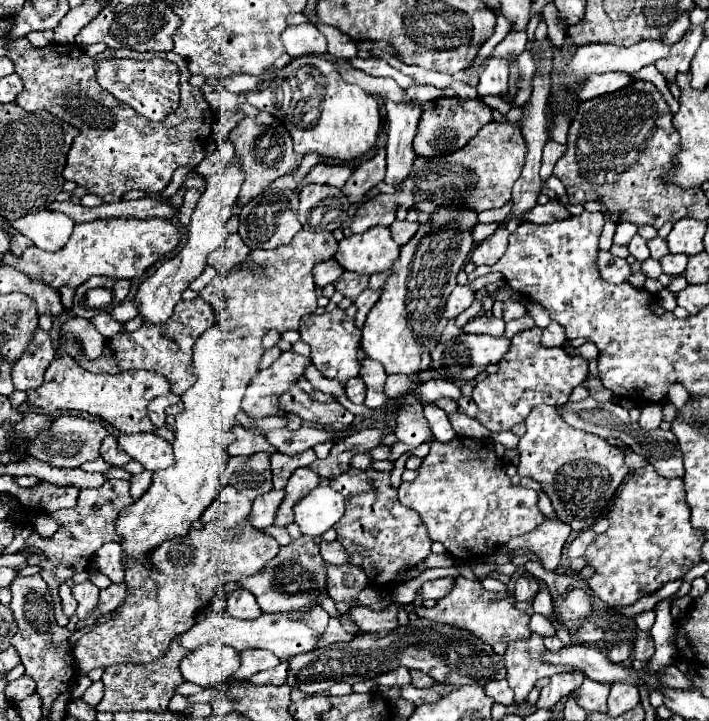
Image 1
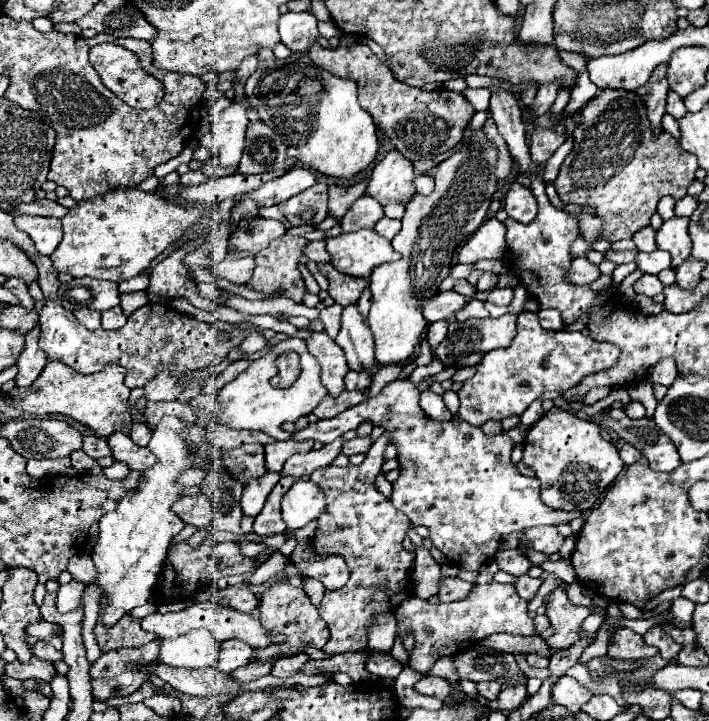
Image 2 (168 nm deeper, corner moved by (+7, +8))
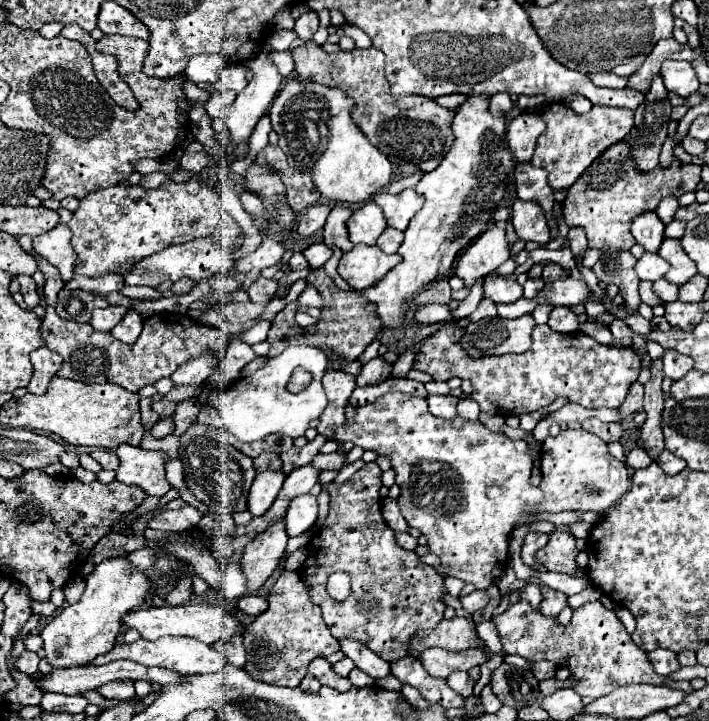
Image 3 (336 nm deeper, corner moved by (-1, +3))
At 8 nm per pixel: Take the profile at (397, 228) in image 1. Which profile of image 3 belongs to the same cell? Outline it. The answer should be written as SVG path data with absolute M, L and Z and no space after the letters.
M386 228L386 230L380 234L380 238L378 238L376 244L378 244L386 254L394 254L394 252L400 248L402 240L404 240L404 232L396 232L394 228Z

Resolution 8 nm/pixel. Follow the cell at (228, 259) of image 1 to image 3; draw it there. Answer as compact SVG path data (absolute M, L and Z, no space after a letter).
M258 278L258 280L254 280L246 288L246 292L248 292L248 296L250 296L252 302L270 302L272 296L274 296L274 292L276 292L276 288L278 288L278 282L276 280Z

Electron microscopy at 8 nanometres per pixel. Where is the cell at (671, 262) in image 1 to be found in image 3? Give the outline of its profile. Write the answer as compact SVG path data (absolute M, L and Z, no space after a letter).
M644 252L644 256L636 264L636 274L640 276L640 280L656 282L658 278L662 278L668 272L668 268L670 268L670 264L664 258L660 258L658 254Z

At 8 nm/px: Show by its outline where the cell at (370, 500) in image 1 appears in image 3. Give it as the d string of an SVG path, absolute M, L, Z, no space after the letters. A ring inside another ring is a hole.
M366 464L342 486L336 482L326 484L324 488L330 494L330 512L318 534L308 544L308 558L300 568L300 578L308 586L312 602L322 608L322 618L330 628L336 640L352 638L366 644L374 654L386 662L394 662L406 656L408 638L420 628L434 628L444 618L444 580L428 564L420 562L416 552L404 550L396 544L396 532L386 524L380 512L380 488L382 488L382 470L378 464ZM334 572L348 572L352 576L352 594L344 602L336 602L326 594L326 580Z

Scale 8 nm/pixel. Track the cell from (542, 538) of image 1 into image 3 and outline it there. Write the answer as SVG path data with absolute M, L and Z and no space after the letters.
M552 532L548 544L540 552L536 552L536 558L548 570L572 574L574 568L576 568L576 562L574 562L576 554L578 554L578 550L576 550L572 534L568 534L568 532Z

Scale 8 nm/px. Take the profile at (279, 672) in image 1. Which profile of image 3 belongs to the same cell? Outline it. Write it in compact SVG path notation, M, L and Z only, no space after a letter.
M316 658L312 660L312 664L308 666L308 674L314 676L320 684L326 684L326 686L332 686L340 692L346 692L352 688L352 682L348 678L340 678L332 672L332 666L324 660L324 658Z

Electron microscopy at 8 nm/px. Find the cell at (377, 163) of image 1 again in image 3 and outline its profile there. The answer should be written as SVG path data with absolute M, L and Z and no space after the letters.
M336 204L324 224L324 244L328 246L338 246L344 252L348 252L354 244L348 238L348 228L346 228L346 220L352 216L352 210L348 206Z

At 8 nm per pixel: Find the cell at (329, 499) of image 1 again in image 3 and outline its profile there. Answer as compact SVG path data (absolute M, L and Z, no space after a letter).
M302 494L294 498L286 512L286 532L288 536L302 536L308 532L318 518L318 500L312 494Z

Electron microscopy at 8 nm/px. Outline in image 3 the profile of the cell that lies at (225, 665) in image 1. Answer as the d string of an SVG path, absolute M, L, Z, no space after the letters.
M162 636L154 642L150 640L138 640L134 644L116 644L110 652L106 652L104 656L98 656L96 660L92 660L89 663L90 666L98 666L98 664L106 664L106 662L112 662L112 660L120 660L120 658L128 658L128 660L134 660L138 664L144 664L144 666L162 666L162 668L168 668L168 670L174 670L178 674L206 674L206 672L200 672L200 670L220 670L224 664L226 664L226 658L224 654L220 654L214 646L208 646L200 640L192 640L188 636L184 638L172 638L172 636Z

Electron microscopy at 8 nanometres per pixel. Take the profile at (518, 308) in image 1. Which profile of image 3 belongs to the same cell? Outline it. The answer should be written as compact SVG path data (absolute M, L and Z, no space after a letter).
M488 276L484 280L484 296L496 304L510 304L522 298L522 286L512 276Z

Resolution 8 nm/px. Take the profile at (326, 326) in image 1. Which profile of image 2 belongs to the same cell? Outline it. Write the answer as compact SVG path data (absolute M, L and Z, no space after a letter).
M312 333L306 343L322 367L322 383L328 389L328 395L338 397L344 391L344 375L350 369L344 359L344 351L340 351L336 341L326 333Z

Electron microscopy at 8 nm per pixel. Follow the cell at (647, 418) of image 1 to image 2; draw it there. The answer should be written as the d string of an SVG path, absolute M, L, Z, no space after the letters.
M630 401L628 405L620 405L620 403L616 405L616 403L614 403L614 407L626 411L626 415L628 415L630 419L640 419L640 417L646 415L646 409L644 409L644 405L642 405L640 401Z

